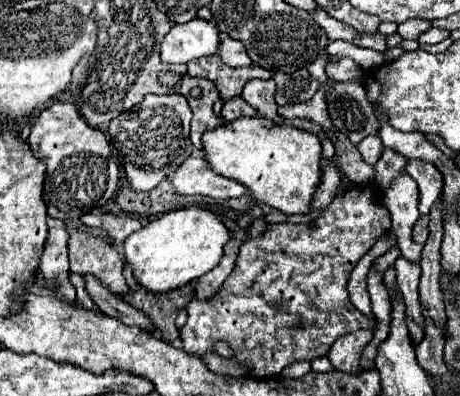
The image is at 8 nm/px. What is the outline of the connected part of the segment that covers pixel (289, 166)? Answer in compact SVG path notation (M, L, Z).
M244 116L224 122L202 134L204 160L216 174L244 184L254 200L284 214L310 212L310 200L320 182L320 140L300 128L274 124L262 116Z

